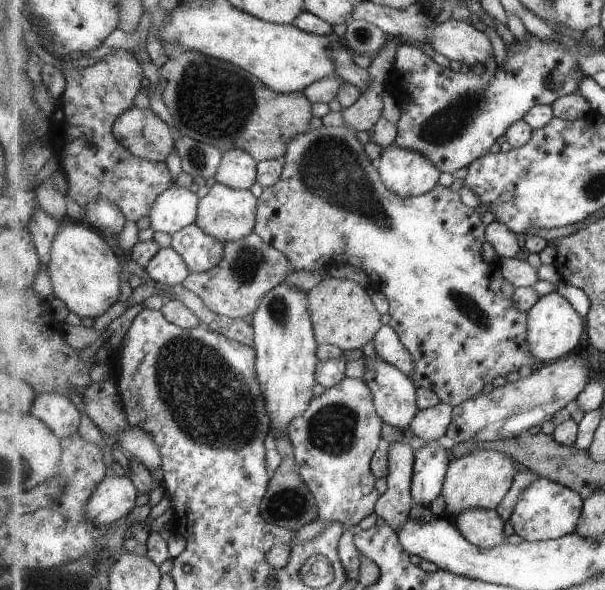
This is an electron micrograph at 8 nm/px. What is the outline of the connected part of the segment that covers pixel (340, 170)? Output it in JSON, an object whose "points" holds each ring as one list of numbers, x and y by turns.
{"points":[[321,126,317,129,311,129,309,132,305,134,296,134,289,143,287,154,284,157,284,169,282,177,270,187,263,189,259,199,259,206,258,206,258,215,257,215,257,224,255,227,255,231,258,232,263,238,266,243,271,243,276,249,279,249,281,252,284,252,291,263,293,270,308,270,308,271,316,271,328,268,330,265,342,266,348,265,353,266,354,268,363,269,369,276,374,283,378,283,378,289,382,293,386,295,389,301,389,309,388,313,391,315,391,319,389,324,398,332,402,343,409,349,409,352,412,354,414,363,415,363,415,370,414,373,411,375,413,382,417,385,418,388,429,389,435,391,442,402,448,403,453,408,459,406,461,403,464,403,466,400,472,399,474,396,477,396,481,393,482,389,488,385,488,383,492,383,498,375,501,377,506,377,508,373,512,373,512,371,519,371,522,366,530,366,536,363,537,357,532,353,529,341,528,341,528,334,529,334,529,327,528,327,528,320,529,315,528,312,522,311,520,307,516,305,515,302,515,291,516,286,513,283,510,283,506,277,504,277,503,269,501,266,501,262,498,260,488,262,484,259,484,249,482,249,482,245,486,243,487,236,485,235,485,231,487,230,487,225,484,224,482,221,482,214,478,213,478,211,474,211,471,207,468,207,468,204,464,203,462,196,460,195,459,191,452,191,449,187,444,187,442,185,436,184,434,189,431,189,428,193,425,193,421,196,414,196,414,197,404,197,398,195,396,192,393,192,391,189,388,189,387,185,384,183,382,176,380,175,378,164,370,161,370,158,367,156,365,152,365,145,360,143,360,139,358,139,358,135,354,133,354,131,350,131,350,129,343,129,339,127,332,127,332,126]]}

